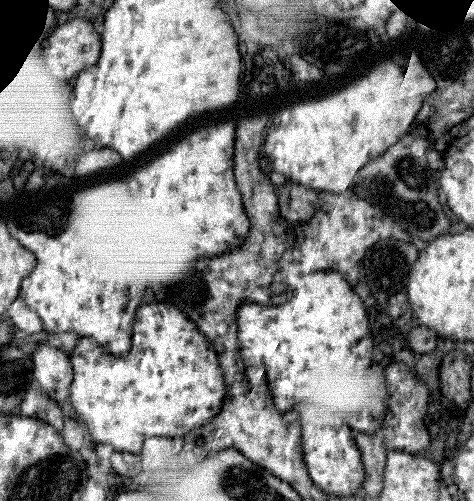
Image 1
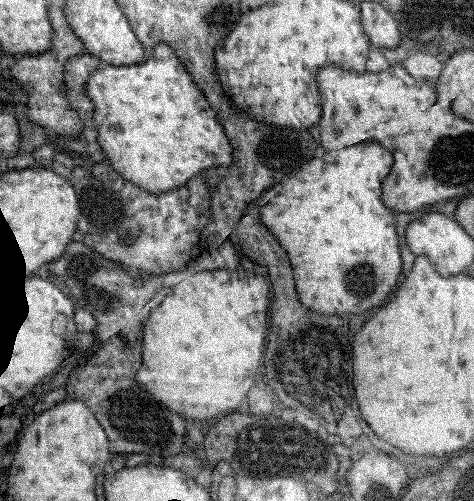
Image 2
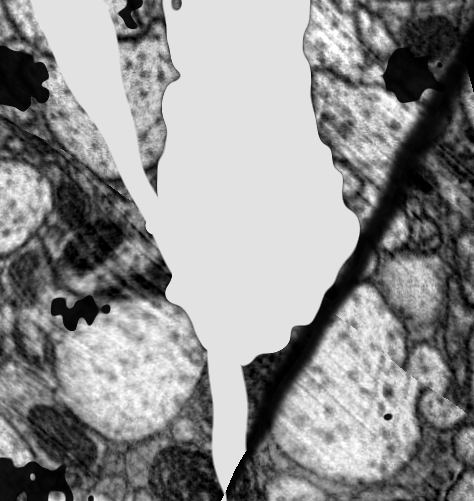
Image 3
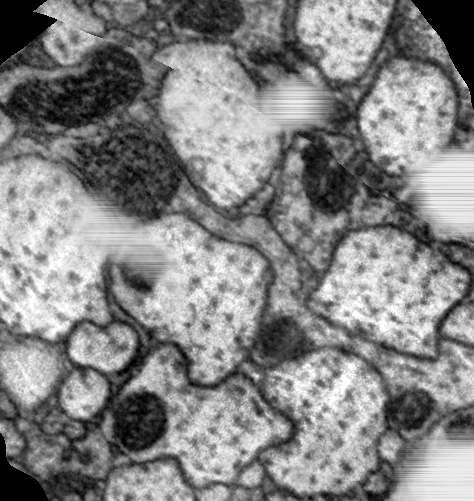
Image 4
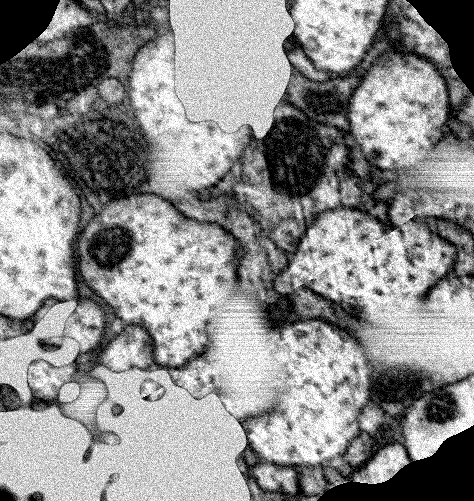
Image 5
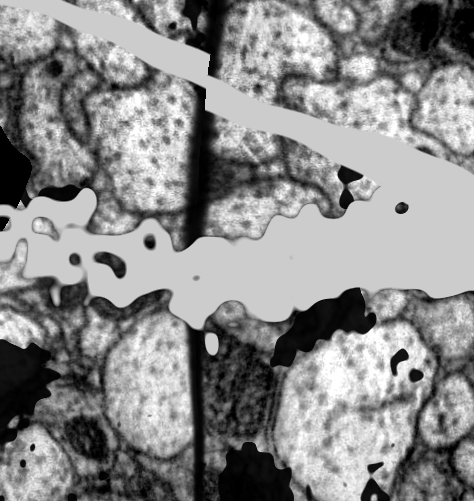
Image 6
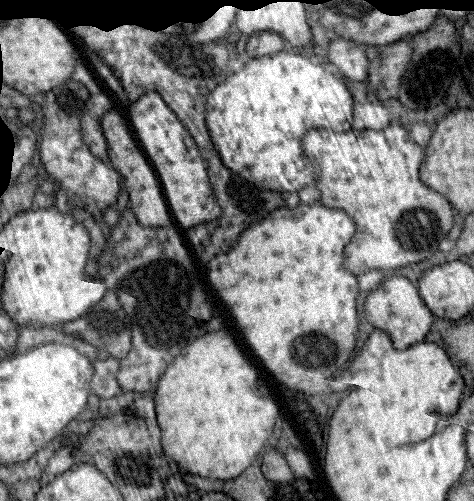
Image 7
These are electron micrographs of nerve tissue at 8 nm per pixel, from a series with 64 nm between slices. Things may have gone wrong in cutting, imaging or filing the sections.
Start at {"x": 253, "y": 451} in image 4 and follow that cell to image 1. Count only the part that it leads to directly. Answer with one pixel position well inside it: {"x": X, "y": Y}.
{"x": 80, "y": 285}

